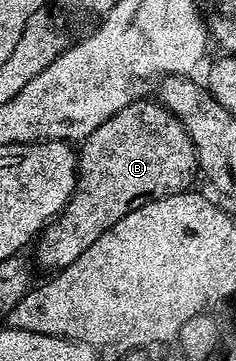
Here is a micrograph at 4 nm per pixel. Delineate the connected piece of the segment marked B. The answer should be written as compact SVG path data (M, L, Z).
M137 99L122 107L112 118L104 123L89 137L82 141L78 149L76 162L76 186L72 192L72 198L66 203L66 207L58 216L52 218L44 226L35 242L35 264L40 264L48 271L59 271L70 267L98 235L110 231L118 219L126 216L130 210L146 204L166 195L183 193L189 188L192 176L198 173L196 149L192 145L192 139L187 133L187 128L175 117L170 110L164 108L155 100Z

